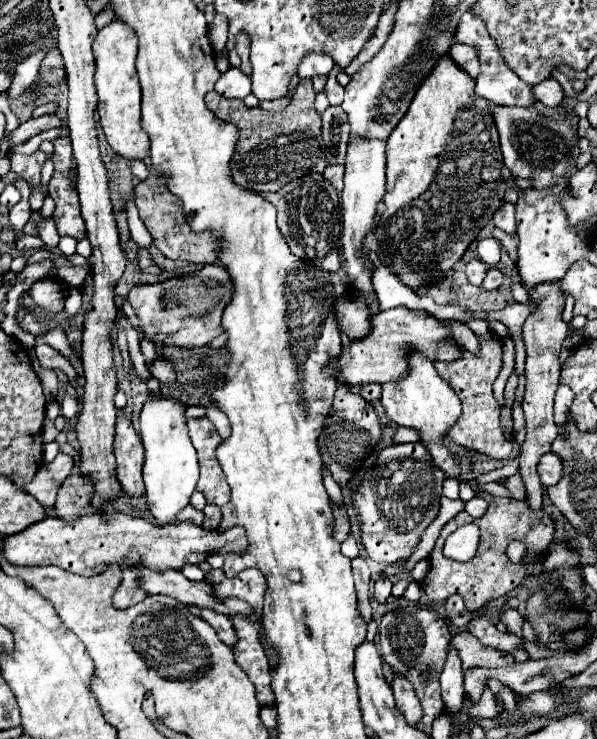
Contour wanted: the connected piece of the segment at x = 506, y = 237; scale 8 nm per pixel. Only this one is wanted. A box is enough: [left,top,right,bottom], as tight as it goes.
[493,228,517,255]

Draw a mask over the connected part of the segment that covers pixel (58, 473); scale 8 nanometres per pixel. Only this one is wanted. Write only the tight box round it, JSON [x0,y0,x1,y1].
[26,454,74,508]

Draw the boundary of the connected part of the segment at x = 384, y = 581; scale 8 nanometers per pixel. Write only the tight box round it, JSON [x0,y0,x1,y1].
[374,578,392,604]

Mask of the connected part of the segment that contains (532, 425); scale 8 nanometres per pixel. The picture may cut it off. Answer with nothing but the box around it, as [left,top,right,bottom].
[520,282,568,510]

